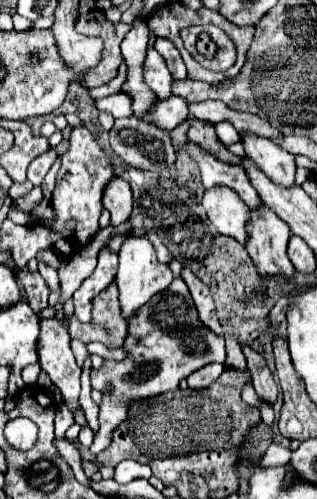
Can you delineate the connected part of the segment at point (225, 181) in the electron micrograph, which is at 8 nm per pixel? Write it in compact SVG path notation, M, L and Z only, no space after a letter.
M186 143L184 149L194 157L194 161L200 167L202 173L202 183L206 189L216 187L216 185L224 185L230 187L232 191L238 193L238 197L252 209L252 207L260 207L260 197L254 191L254 187L250 185L244 169L238 165L228 165L218 161L216 157L212 157L210 153L202 151L198 145L194 143Z

